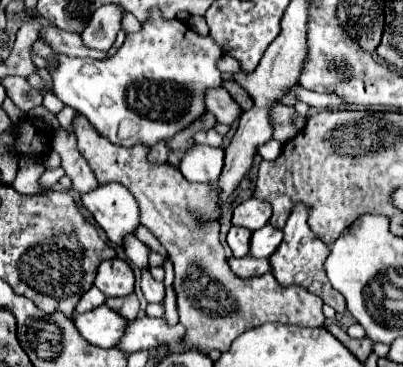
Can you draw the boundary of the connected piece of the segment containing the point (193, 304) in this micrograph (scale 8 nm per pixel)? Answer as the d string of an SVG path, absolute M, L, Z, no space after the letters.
M78 115L74 121L74 135L78 139L78 151L88 161L90 169L94 171L98 183L122 183L138 201L140 215L144 227L152 231L152 235L166 247L172 263L174 263L174 293L176 293L176 307L180 323L186 327L186 339L182 345L196 345L200 351L228 351L232 341L242 335L248 329L254 329L262 323L280 321L288 325L302 325L302 327L322 327L324 325L324 313L322 313L322 299L306 291L304 287L290 285L282 287L272 273L266 273L262 277L254 279L242 279L236 277L226 261L224 249L218 241L220 235L220 219L222 209L218 203L218 191L212 189L206 183L190 183L182 177L182 173L168 163L148 163L146 161L146 147L134 145L134 147L122 147L110 143L106 137L98 135L96 127L90 127L90 121L84 115Z

